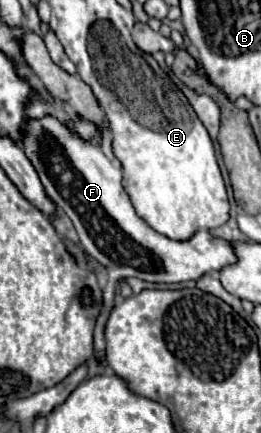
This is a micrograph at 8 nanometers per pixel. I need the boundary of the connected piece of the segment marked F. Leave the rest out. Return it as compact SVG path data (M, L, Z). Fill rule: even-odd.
M57 117L25 119L21 125L21 145L47 195L73 221L81 247L107 269L107 297L111 297L119 279L137 277L151 283L181 283L197 279L211 269L219 271L219 267L227 263L235 263L229 241L217 239L205 229L199 229L187 241L175 241L151 229L135 213L121 185L121 171L111 165L97 141L81 139L73 127L63 125Z

